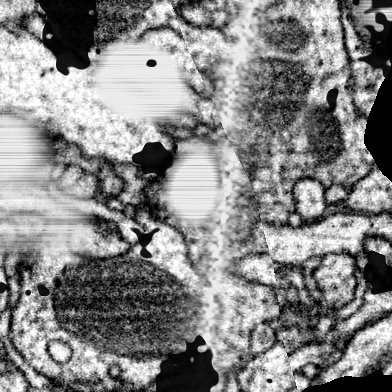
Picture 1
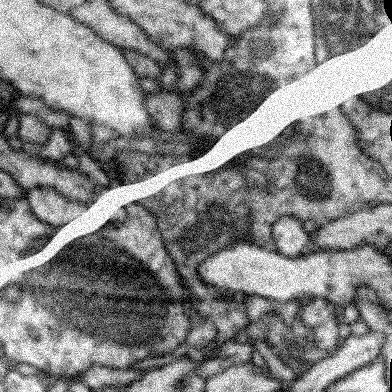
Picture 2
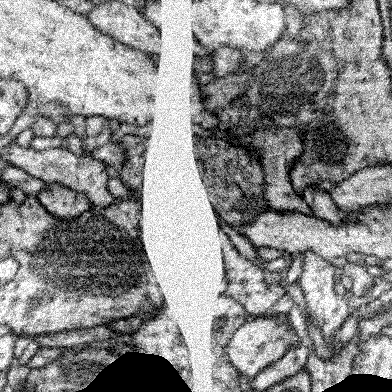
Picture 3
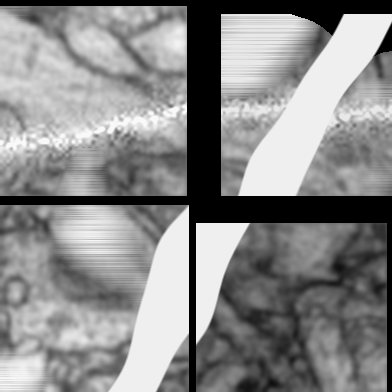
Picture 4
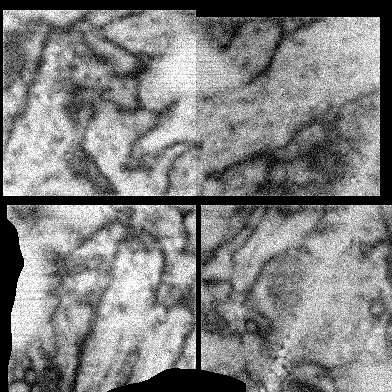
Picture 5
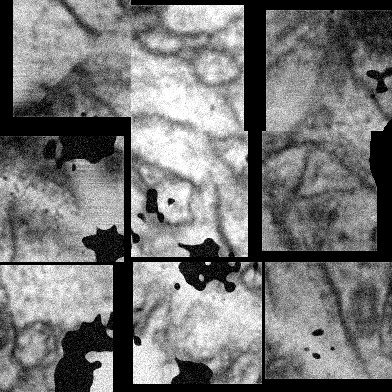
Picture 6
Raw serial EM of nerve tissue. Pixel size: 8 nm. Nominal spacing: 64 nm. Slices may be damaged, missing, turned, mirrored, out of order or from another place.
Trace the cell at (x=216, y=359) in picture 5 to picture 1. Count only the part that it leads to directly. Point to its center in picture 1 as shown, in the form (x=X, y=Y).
(x=271, y=374)

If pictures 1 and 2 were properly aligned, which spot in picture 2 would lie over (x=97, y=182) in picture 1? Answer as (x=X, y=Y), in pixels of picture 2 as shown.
(x=54, y=135)

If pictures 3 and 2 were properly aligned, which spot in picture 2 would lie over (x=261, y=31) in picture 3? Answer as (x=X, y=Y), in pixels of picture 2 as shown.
(x=208, y=41)

